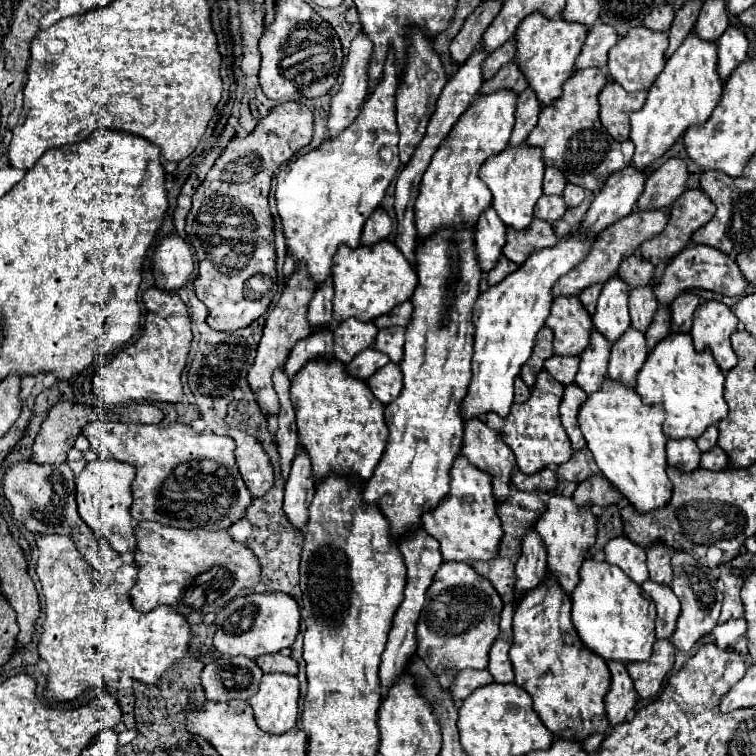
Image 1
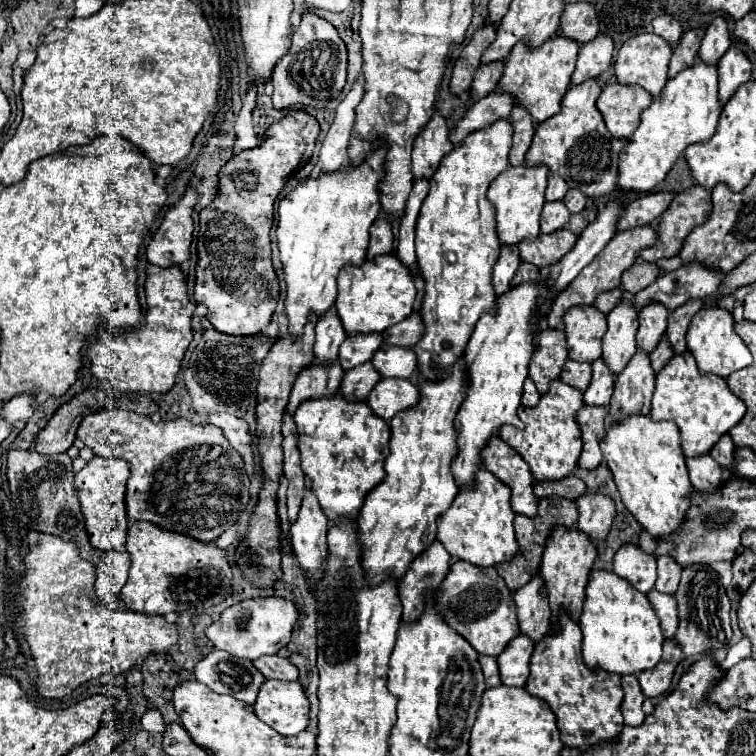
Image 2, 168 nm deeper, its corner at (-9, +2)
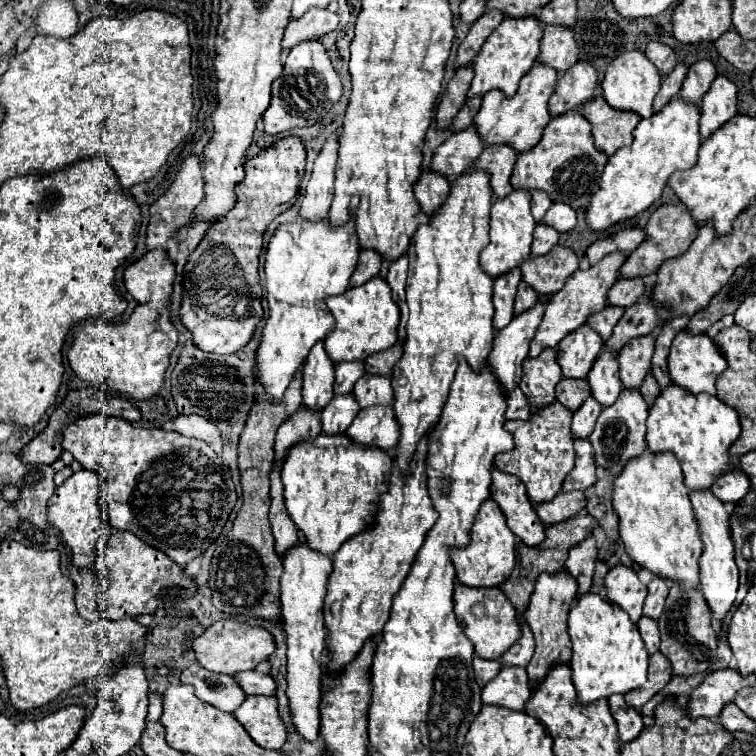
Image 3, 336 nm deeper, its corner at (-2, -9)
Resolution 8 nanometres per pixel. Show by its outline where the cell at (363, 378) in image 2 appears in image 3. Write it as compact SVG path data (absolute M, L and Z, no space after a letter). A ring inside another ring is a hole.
M345 394L345 396L335 396L323 410L321 410L321 432L329 432L329 436L335 432L345 432L349 428L349 424L353 422L353 418L359 412L359 404L355 402L353 394Z

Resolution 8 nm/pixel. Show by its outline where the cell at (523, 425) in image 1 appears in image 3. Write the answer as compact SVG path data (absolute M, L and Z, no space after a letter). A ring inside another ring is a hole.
M553 402L549 406L543 406L539 412L535 412L527 422L507 420L503 424L505 430L513 434L515 448L511 452L499 454L495 458L495 468L505 474L517 476L525 484L527 496L533 504L553 500L561 492L561 484L573 468L575 452L571 438L571 418L573 414L563 404Z

